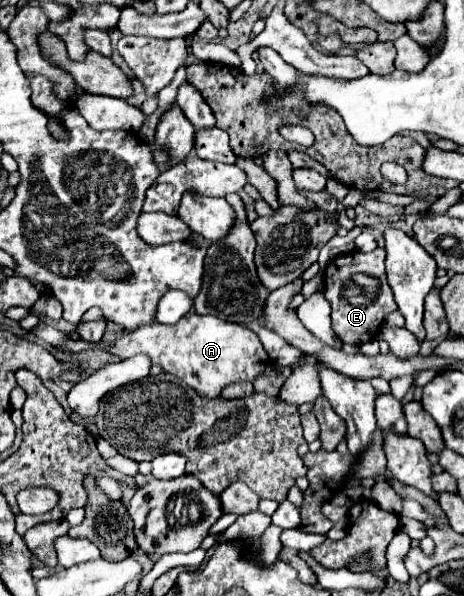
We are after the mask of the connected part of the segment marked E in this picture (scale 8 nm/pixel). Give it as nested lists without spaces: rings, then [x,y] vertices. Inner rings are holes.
[[[377,247],[371,253],[349,251],[331,259],[325,269],[325,299],[331,303],[331,327],[343,343],[361,345],[377,337],[385,317],[397,311],[393,291],[385,275],[385,249]],[[359,275],[367,275],[369,283],[357,281]]]

